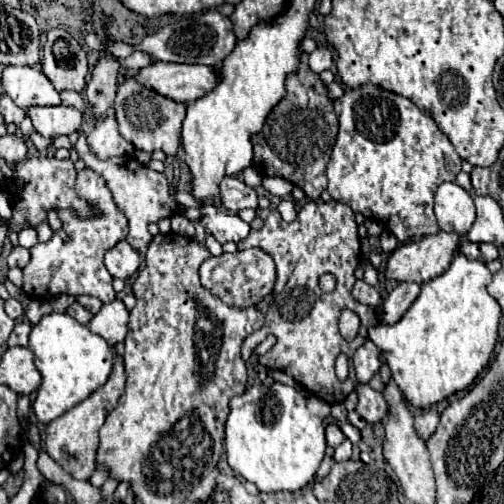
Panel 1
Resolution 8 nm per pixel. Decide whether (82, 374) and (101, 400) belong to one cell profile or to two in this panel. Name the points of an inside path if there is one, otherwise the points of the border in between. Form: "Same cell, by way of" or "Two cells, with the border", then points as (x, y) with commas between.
Two cells, with the border (63, 415), (107, 383), (112, 372), (114, 355)

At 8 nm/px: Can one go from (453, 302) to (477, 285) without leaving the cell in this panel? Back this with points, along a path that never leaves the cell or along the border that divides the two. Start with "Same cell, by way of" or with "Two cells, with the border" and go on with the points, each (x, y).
Same cell, by way of (463, 293)

